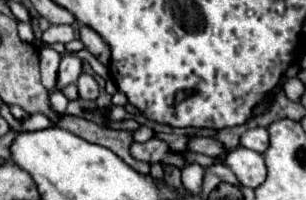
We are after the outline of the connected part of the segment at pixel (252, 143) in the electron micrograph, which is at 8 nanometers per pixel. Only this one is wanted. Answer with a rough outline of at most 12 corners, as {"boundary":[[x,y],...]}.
{"boundary":[[252,127],[240,145],[256,153],[268,149],[268,131]]}

